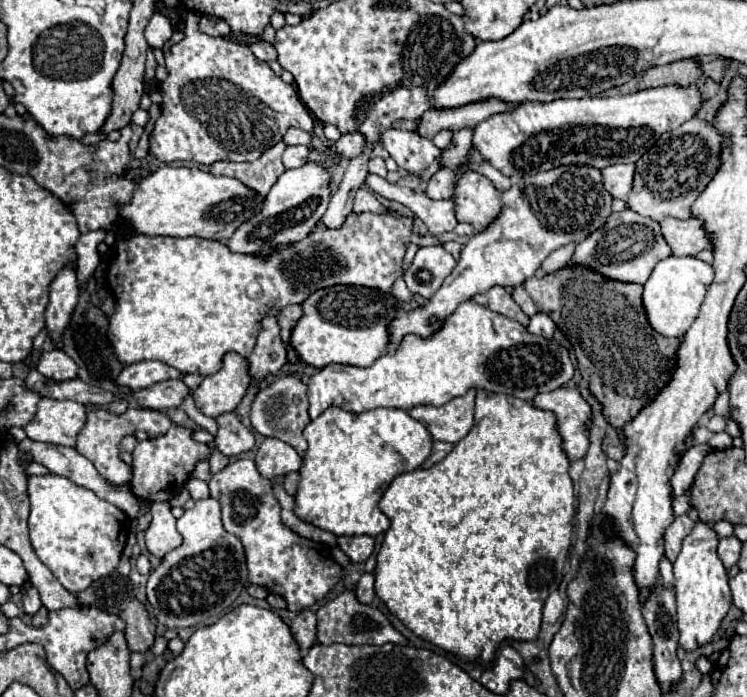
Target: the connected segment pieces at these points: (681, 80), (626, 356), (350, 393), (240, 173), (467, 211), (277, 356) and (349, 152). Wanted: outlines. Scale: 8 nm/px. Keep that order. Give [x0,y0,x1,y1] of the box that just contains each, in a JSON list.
[[639,58,719,98],[513,264,681,440],[309,300,575,418],[209,142,285,196],[455,172,501,232],[247,314,287,386],[337,132,365,158]]

